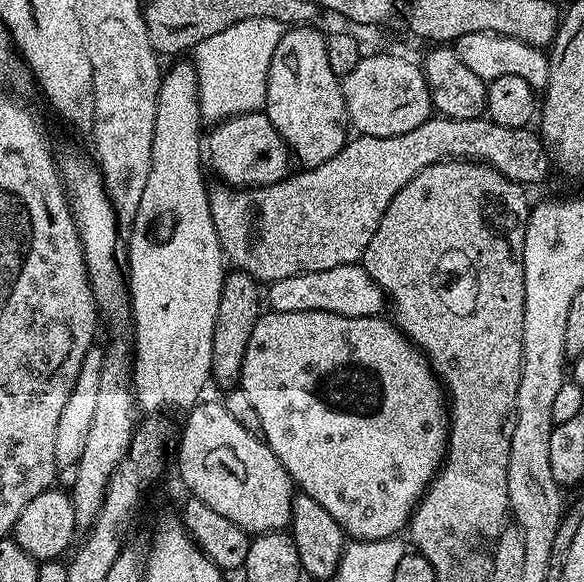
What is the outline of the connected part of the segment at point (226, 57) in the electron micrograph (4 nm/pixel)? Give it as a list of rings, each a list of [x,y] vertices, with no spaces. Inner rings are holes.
[[[247,18],[243,22],[227,26],[227,30],[219,30],[219,34],[211,34],[211,38],[199,42],[197,47],[192,49],[191,63],[197,70],[197,97],[201,103],[202,121],[220,122],[231,116],[242,116],[244,112],[256,112],[264,105],[269,67],[278,39],[279,25],[274,20]]]

